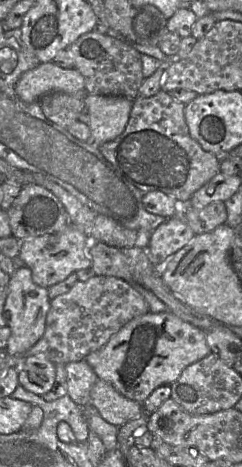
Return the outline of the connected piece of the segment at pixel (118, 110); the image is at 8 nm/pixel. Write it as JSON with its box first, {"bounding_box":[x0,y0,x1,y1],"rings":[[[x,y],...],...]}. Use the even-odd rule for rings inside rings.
{"bounding_box":[85,94,134,146],"rings":[[[88,94],[85,106],[90,117],[91,141],[99,146],[122,134],[133,103],[134,100],[122,96]]]}

